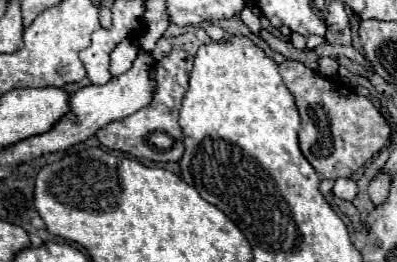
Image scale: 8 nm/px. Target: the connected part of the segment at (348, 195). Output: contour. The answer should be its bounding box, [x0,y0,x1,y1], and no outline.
[333,179,357,201]

